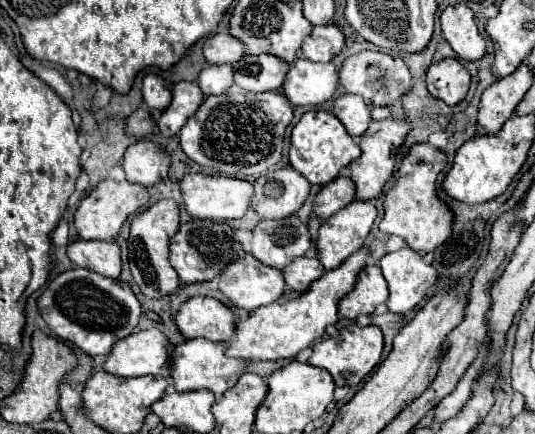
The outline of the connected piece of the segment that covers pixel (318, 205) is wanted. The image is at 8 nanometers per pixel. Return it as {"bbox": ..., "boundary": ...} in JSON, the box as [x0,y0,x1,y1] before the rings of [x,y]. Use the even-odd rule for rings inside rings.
{"bbox":[312,177,354,219],"boundary":[[[336,177],[334,181],[326,183],[312,203],[312,213],[318,219],[328,219],[336,211],[340,211],[344,205],[348,205],[354,199],[354,185],[350,185],[348,177]]]}

